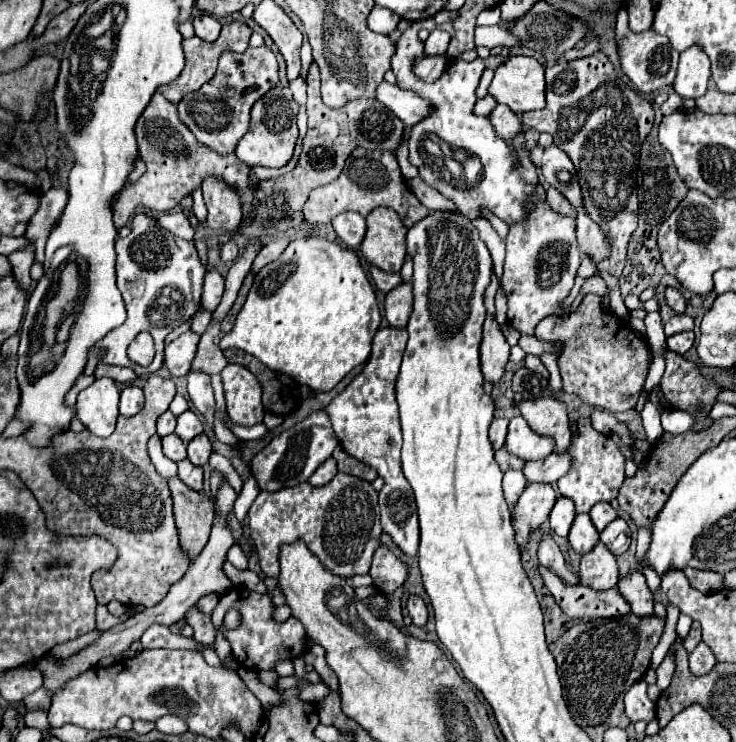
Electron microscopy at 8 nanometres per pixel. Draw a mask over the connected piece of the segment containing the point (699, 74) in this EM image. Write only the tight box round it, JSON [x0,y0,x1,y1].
[673,47,709,99]

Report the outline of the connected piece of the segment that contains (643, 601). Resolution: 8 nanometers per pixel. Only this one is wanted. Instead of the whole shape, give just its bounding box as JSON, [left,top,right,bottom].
[617,569,653,615]

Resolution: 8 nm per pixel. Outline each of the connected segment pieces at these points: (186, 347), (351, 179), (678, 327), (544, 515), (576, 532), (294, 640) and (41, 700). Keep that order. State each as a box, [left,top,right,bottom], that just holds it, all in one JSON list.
[[165,331,199,377],[303,147,431,227],[665,315,693,337],[511,483,555,551],[569,513,599,555],[213,587,305,671],[23,687,51,710]]

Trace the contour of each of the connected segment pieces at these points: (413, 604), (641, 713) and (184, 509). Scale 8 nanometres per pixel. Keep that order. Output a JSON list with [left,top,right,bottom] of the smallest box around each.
[[407,595,427,627],[625,679,655,723],[169,477,213,559]]

